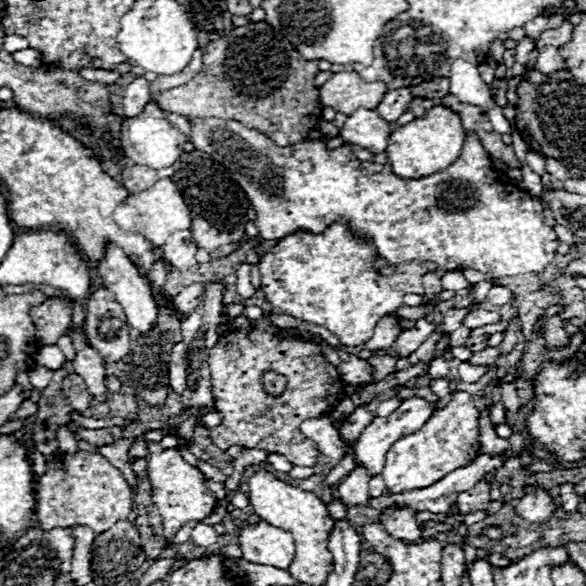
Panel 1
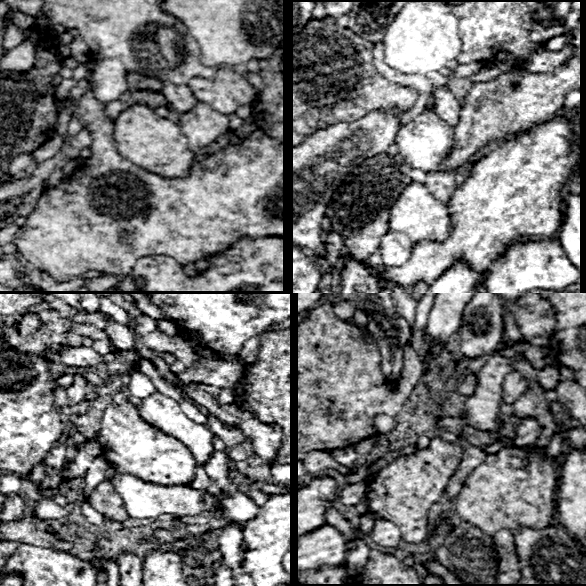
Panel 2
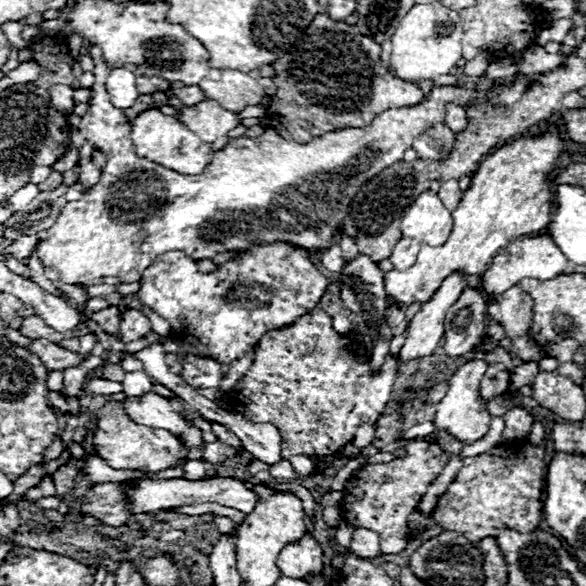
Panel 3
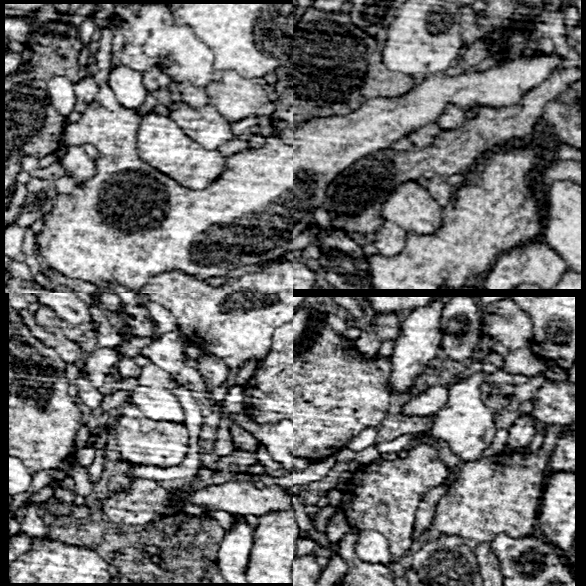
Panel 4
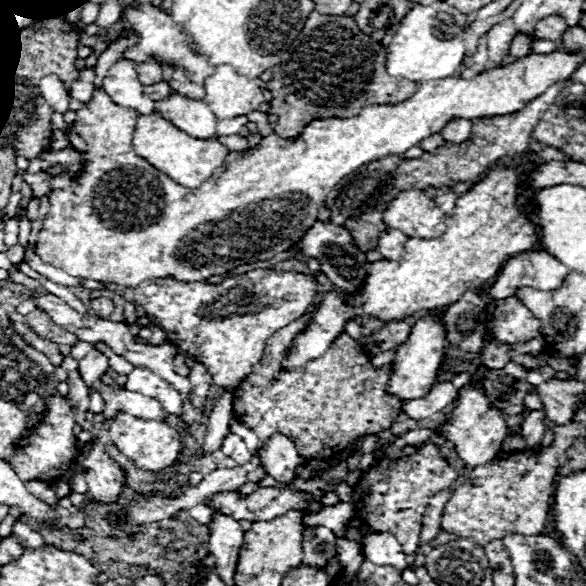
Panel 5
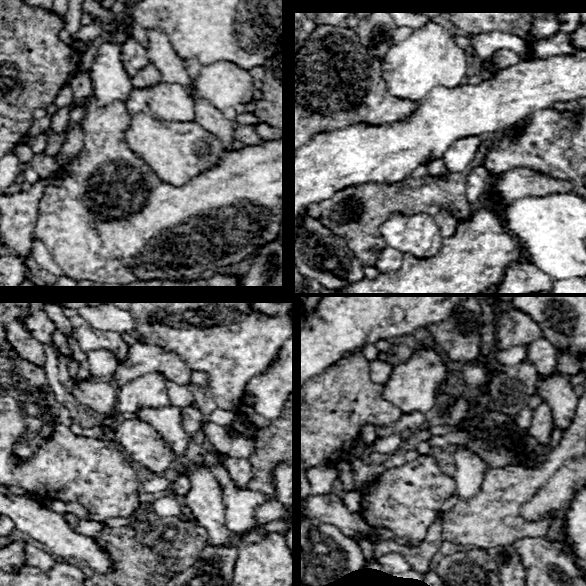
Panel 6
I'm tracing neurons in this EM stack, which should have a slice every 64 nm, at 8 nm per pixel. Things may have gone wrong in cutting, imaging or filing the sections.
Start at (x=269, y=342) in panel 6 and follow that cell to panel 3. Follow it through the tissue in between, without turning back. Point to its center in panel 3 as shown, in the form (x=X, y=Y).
(x=224, y=316)

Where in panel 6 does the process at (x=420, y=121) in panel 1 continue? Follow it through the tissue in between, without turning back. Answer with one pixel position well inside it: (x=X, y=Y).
(x=177, y=151)

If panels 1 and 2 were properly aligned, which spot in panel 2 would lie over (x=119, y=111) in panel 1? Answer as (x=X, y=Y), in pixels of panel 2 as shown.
(x=460, y=113)

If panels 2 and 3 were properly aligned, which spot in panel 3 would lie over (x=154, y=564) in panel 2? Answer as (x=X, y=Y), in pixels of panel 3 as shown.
(x=154, y=557)

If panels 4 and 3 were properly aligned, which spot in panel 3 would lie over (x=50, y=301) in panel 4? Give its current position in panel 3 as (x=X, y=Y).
(x=40, y=310)

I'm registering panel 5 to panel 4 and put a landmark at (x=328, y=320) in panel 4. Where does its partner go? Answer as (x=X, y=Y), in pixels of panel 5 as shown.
(x=340, y=317)

